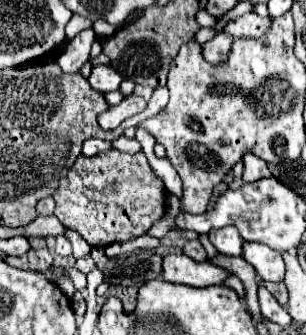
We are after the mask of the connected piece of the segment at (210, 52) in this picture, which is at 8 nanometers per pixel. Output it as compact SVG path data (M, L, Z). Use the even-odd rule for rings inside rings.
M217 33L211 41L207 41L207 43L201 45L205 61L209 61L209 63L213 63L213 65L221 63L221 61L227 57L227 53L229 53L231 43L233 43L233 37L231 37L231 35L227 35L227 33Z

